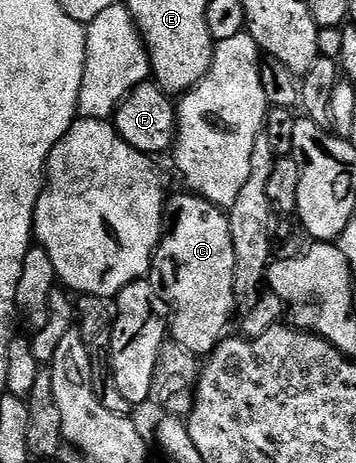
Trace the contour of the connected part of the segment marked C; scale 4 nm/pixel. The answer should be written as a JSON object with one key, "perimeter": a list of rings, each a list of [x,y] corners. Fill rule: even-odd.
{"perimeter":[[[191,192],[183,193],[173,198],[171,195],[164,207],[165,224],[154,255],[154,274],[160,277],[158,289],[168,305],[171,337],[192,354],[208,356],[225,337],[224,329],[232,318],[232,310],[237,309],[234,296],[234,244],[230,240],[227,213],[221,207],[210,204],[210,200]]]}

